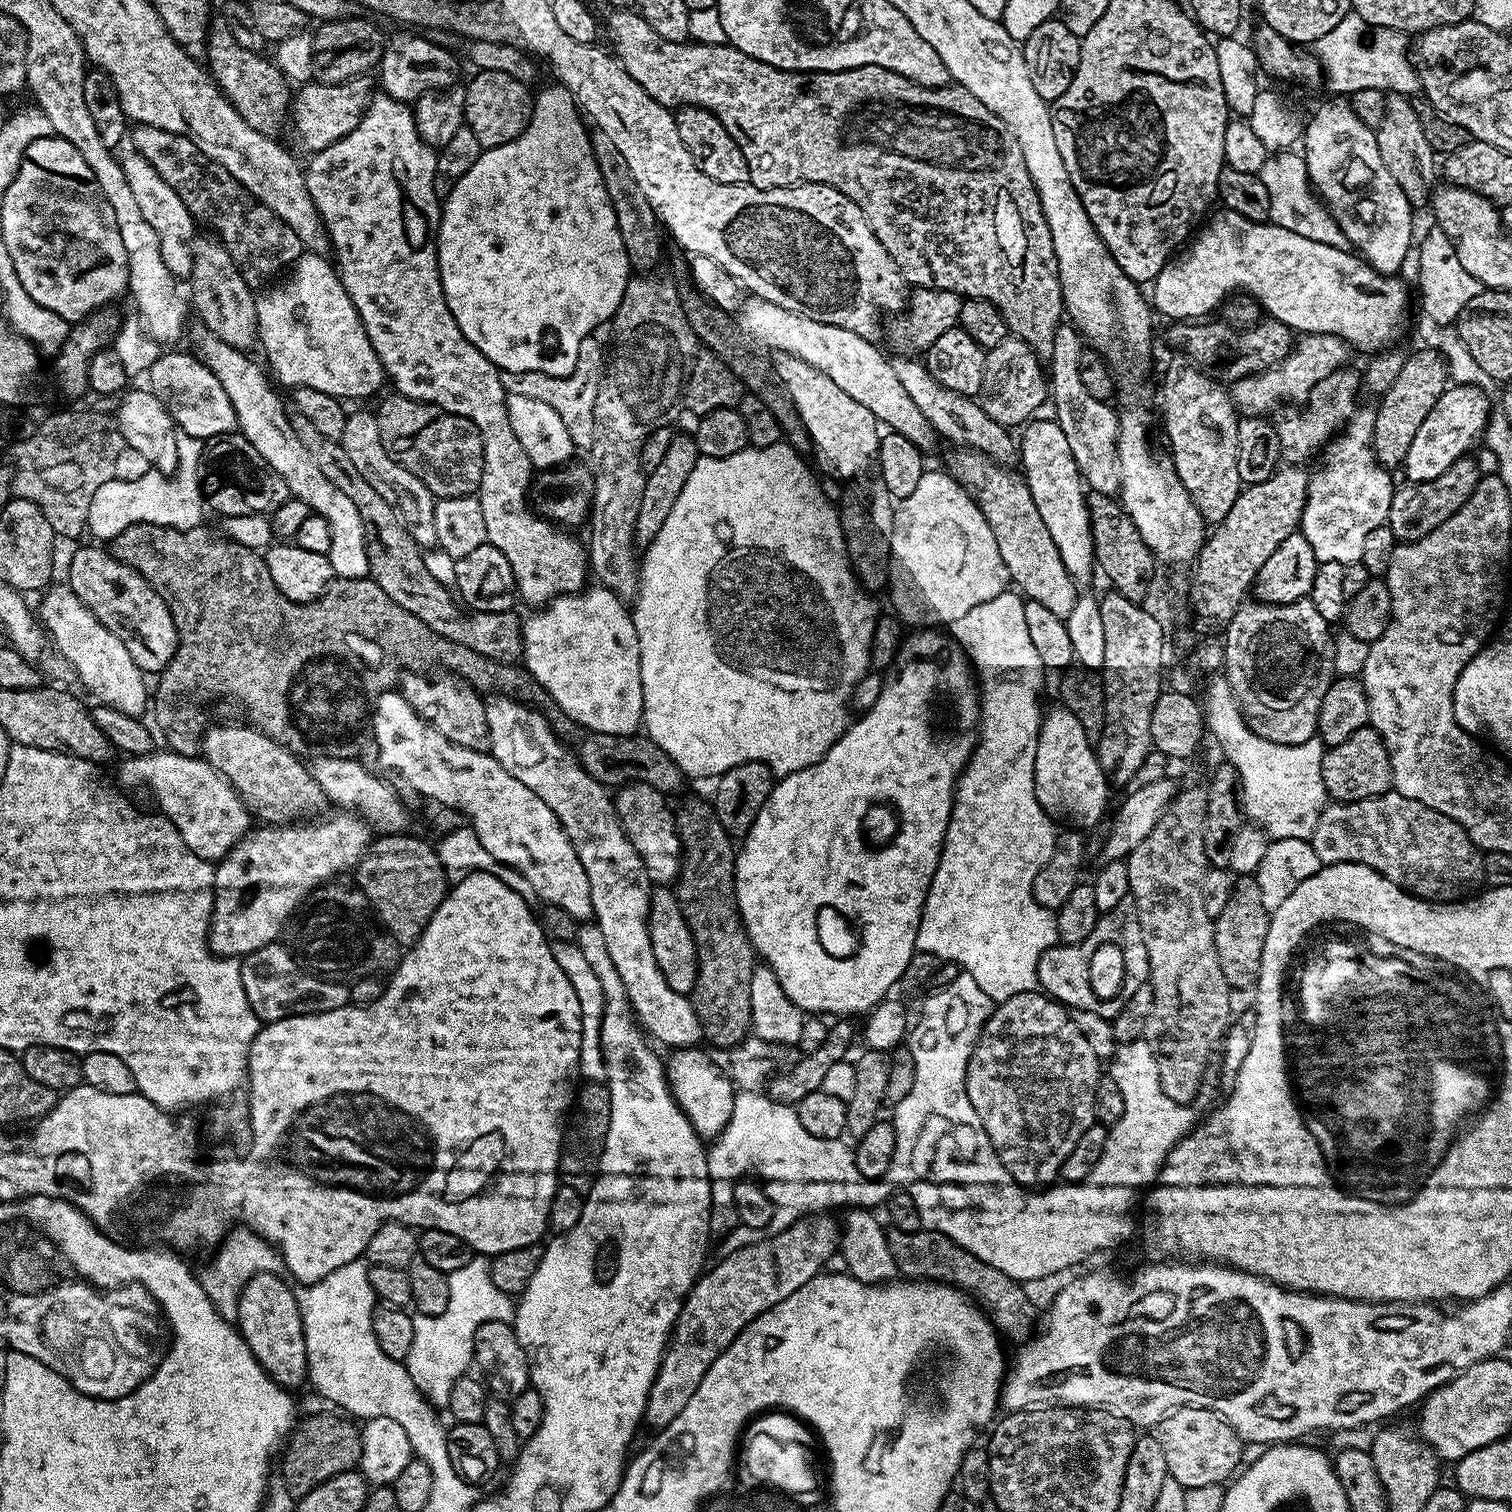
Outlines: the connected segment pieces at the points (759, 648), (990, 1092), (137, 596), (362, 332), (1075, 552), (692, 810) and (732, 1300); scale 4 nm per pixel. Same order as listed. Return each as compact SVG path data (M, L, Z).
M781 442L769 448L746 447L738 454L730 454L730 458L710 458L701 456L697 460L694 470L690 470L690 478L686 478L686 486L682 486L682 494L678 494L678 502L674 502L674 510L670 510L670 515L666 517L666 523L662 530L658 530L658 538L649 545L642 556L640 569L640 586L634 597L634 607L631 609L634 630L638 630L638 646L640 647L640 669L642 670L642 702L644 703L644 718L642 721L643 731L647 737L655 742L667 754L667 756L680 767L681 773L688 776L712 776L720 777L723 772L729 772L734 766L745 764L746 762L762 762L772 771L773 777L783 778L794 774L798 770L806 770L806 766L814 766L838 742L838 738L848 731L850 715L848 716L848 699L852 696L852 691L860 684L860 679L867 672L870 672L870 661L872 659L871 641L876 625L878 609L871 600L873 598L867 591L858 587L858 581L853 573L852 565L849 563L847 543L844 540L843 526L840 522L840 513L837 505L831 504L824 497L824 492L820 489L818 481L812 477L813 469L804 465L805 457L799 452L795 452L787 442Z
M1033 990L1018 993L1017 996L1009 998L1008 1001L997 1003L993 1007L991 1016L980 1030L980 1037L972 1047L968 1068L964 1072L964 1089L970 1098L970 1106L974 1106L974 1114L978 1114L1002 1166L1006 1166L1006 1170L1016 1179L1017 1184L1028 1190L1036 1190L1041 1186L1051 1185L1059 1177L1062 1162L1066 1162L1066 1158L1070 1158L1070 1150L1074 1150L1078 1138L1082 1138L1082 1134L1086 1134L1089 1126L1096 1123L1094 1090L1102 1075L1100 1066L1102 1066L1102 1060L1095 1056L1093 1049L1083 1036L1082 1030L1072 1020L1072 1012L1059 1000L1053 1000L1043 991Z
M88 544L80 548L68 560L68 580L66 586L83 602L110 634L114 634L130 650L130 658L145 674L159 674L174 658L178 634L174 618L162 602L158 590L146 582L130 566L118 562L107 547L95 548Z
M305 251L287 273L285 284L277 283L272 286L277 288L256 296L258 344L264 347L271 375L289 389L322 390L344 402L364 400L386 384L384 366L335 267L324 258L319 252Z
M1033 418L1023 425L1024 437L1018 440L1018 460L1021 465L1024 463L1022 475L1028 481L1034 506L1038 506L1038 514L1046 530L1050 530L1050 538L1054 538L1054 546L1058 546L1073 584L1083 586L1091 582L1096 568L1084 477L1074 462L1074 454L1070 454L1062 426L1058 426L1055 418L1040 419Z
M688 800L675 809L674 815L682 853L674 891L696 947L696 985L690 999L700 1020L703 1039L728 1050L739 1044L752 1026L750 978L754 949L736 906L737 849L733 837L716 820L709 801L707 804L704 800Z
M804 1216L781 1233L725 1255L701 1275L684 1299L676 1325L672 1327L646 1402L645 1425L649 1424L652 1430L670 1426L670 1422L682 1414L686 1402L690 1402L694 1390L702 1386L702 1378L706 1378L706 1370L710 1370L714 1358L728 1349L742 1329L754 1322L758 1314L778 1306L782 1298L790 1298L794 1290L806 1286L810 1278L820 1275L827 1265L824 1263L837 1255L840 1243L837 1221L835 1224L828 1216Z

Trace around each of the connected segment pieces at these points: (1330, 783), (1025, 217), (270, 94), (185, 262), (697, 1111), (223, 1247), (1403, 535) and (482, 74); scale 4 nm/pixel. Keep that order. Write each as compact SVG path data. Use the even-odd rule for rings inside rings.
M1371 726L1359 728L1346 738L1346 742L1338 742L1338 746L1328 748L1324 754L1322 782L1333 801L1345 804L1374 798L1389 791L1392 788L1392 767L1384 740L1376 729Z
M617 8L609 11L608 16L608 36L612 39L610 45L611 51L614 53L620 65L626 70L626 74L630 74L630 78L634 78L634 82L638 82L638 86L642 86L642 90L646 90L646 94L650 94L650 98L654 98L659 104L665 108L673 110L679 109L681 106L691 106L694 108L705 108L710 110L718 118L718 122L722 122L722 126L726 126L726 130L730 134L730 138L734 138L734 142L738 142L738 146L742 150L742 154L746 158L746 166L750 166L750 182L759 188L791 188L794 184L828 184L834 190L838 190L842 194L846 194L846 198L850 198L862 210L862 214L867 218L868 224L874 230L874 234L878 238L878 242L882 242L882 246L886 246L886 254L890 254L890 258L894 258L894 262L898 266L898 270L904 276L905 281L909 285L916 288L941 288L942 290L950 290L956 292L962 297L973 300L974 298L982 298L986 302L990 302L994 306L998 306L998 310L1002 314L1002 318L1006 318L1008 323L1009 333L1013 336L1020 337L1026 341L1036 355L1041 358L1051 357L1054 350L1054 334L1060 328L1064 311L1064 295L1062 294L1062 286L1060 285L1060 275L1058 274L1058 262L1054 254L1054 242L1050 238L1050 226L1046 222L1046 218L1042 214L1042 206L1040 199L1036 193L1034 182L1030 178L1030 170L1026 168L1026 158L1022 158L1022 146L1018 144L1018 138L1014 138L1014 134L1010 130L1010 126L1006 126L1006 122L1002 122L1002 118L998 118L998 114L994 114L990 110L986 110L986 106L982 106L982 102L978 102L978 98L974 98L974 94L970 94L966 89L959 86L945 86L942 88L927 88L921 84L915 84L910 78L906 78L902 74L898 74L894 70L886 70L882 66L875 64L874 66L858 66L850 70L838 70L837 72L787 72L781 68L770 66L766 62L762 62L758 58L750 58L746 54L742 54L742 50L733 48L731 44L701 44L697 42L682 42L682 41L667 41L661 35L656 34L651 26L640 17L639 11L629 10L628 8Z
M220 22L215 28L216 25L206 36L206 64L220 91L228 97L228 101L238 110L238 114L244 116L245 122L250 126L263 129L264 124L269 124L270 127L276 128L283 120L285 123L290 112L290 84L284 73L269 57L267 60L267 55L246 50L246 46L238 43L227 23Z
M128 150L125 156L119 157L122 170L126 174L126 182L130 182L130 191L133 192L135 200L138 202L138 210L142 210L142 218L154 226L154 234L158 234L158 242L162 250L162 260L171 270L173 276L177 278L188 278L192 274L192 258L194 255L193 241L197 239L197 221L188 213L188 207L178 198L178 194L142 158L142 154L135 150ZM192 240L192 241L191 241ZM188 243L190 243L188 245Z
M697 1047L677 1048L666 1060L668 1087L672 1089L672 1097L676 1104L688 1116L696 1133L702 1138L715 1138L726 1127L737 1089L733 1082L720 1068Z
M236 1226L225 1235L222 1243L215 1249L216 1257L212 1260L212 1268L208 1268L199 1277L200 1284L206 1290L214 1310L222 1314L224 1320L233 1322L238 1318L238 1302L249 1276L260 1272L279 1273L284 1268L284 1260L280 1257L280 1249L269 1244L263 1236L256 1235L247 1226Z
M1466 455L1430 482L1408 482L1405 483L1405 488L1397 487L1393 491L1386 523L1394 530L1397 541L1421 540L1426 534L1442 526L1446 518L1453 516L1472 497L1482 475L1482 469L1472 459L1471 455Z
M477 71L467 86L464 103L465 125L474 131L481 149L504 145L523 132L531 116L533 99L529 87L514 76L500 71Z

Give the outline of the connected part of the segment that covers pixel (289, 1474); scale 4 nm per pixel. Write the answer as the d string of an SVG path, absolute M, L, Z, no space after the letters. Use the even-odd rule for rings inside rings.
M320 1412L317 1416L306 1417L305 1420L303 1417L286 1441L283 1449L284 1465L278 1468L278 1472L284 1477L286 1490L292 1497L299 1498L310 1494L310 1490L334 1478L334 1474L353 1471L359 1465L362 1438L357 1421L347 1415L332 1412Z

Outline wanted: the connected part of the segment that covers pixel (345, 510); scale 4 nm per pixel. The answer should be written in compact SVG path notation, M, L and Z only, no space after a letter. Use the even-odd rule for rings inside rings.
M197 327L196 344L200 347L199 355L202 357L222 387L226 390L230 403L234 406L234 414L237 415L238 431L278 470L278 474L286 482L289 493L295 499L306 502L308 508L315 515L326 518L330 526L330 550L327 558L333 573L342 580L362 580L369 575L368 570L368 532L362 522L362 514L358 509L322 470L318 470L318 462L302 446L298 434L292 429L289 413L284 413L284 404L280 401L278 393L272 389L273 381L269 373L263 367L259 368L254 361L237 348L231 348L226 342L222 342L213 332L207 328Z

